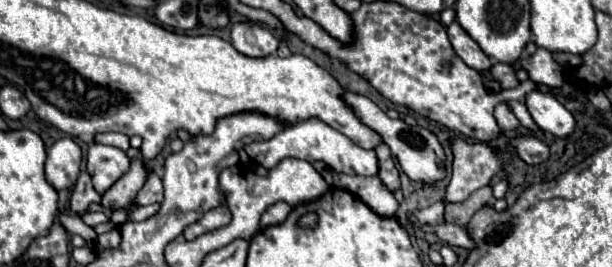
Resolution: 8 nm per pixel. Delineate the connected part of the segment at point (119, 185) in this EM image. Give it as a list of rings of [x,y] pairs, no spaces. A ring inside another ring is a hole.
[[[141,159],[131,161],[131,169],[103,195],[103,205],[107,209],[111,207],[129,207],[133,209],[133,199],[139,193],[139,189],[143,187],[143,183],[149,177],[149,169],[145,167],[145,163]]]

